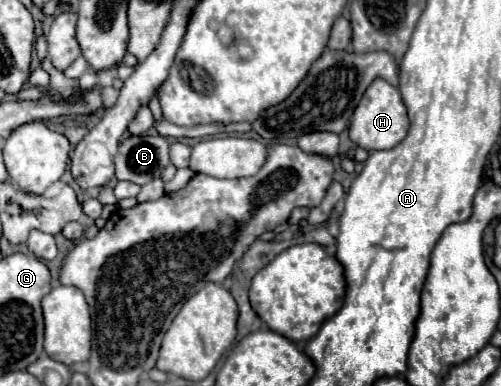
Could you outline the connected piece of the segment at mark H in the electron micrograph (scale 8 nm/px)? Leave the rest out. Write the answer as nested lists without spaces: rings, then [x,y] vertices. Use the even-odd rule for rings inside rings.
[[[376,78],[376,82],[372,82],[372,86],[364,92],[360,106],[356,106],[356,110],[352,114],[350,140],[368,152],[394,148],[396,144],[400,144],[404,140],[408,126],[410,126],[410,122],[408,122],[408,114],[406,114],[406,106],[402,102],[400,90],[396,86],[392,86],[390,82]]]

